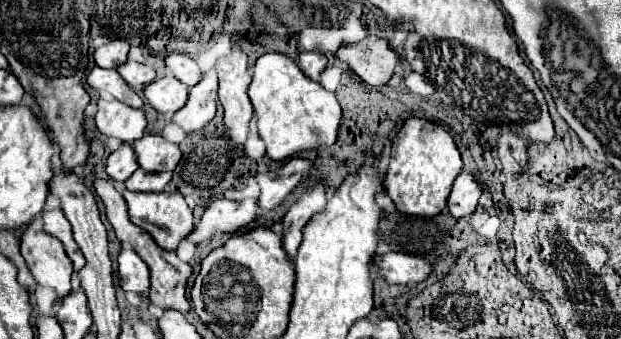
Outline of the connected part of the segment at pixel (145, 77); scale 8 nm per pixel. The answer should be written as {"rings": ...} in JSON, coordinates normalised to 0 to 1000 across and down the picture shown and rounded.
{"rings":[[[203,180],[203,186],[193,192],[187,209],[190,209],[190,215],[196,221],[196,233],[200,233],[209,257],[216,257],[216,263],[229,263],[235,245],[248,239],[248,227],[251,227],[251,209],[248,209],[245,198],[235,198],[235,192],[229,192],[229,186],[216,186],[216,180]]]}

